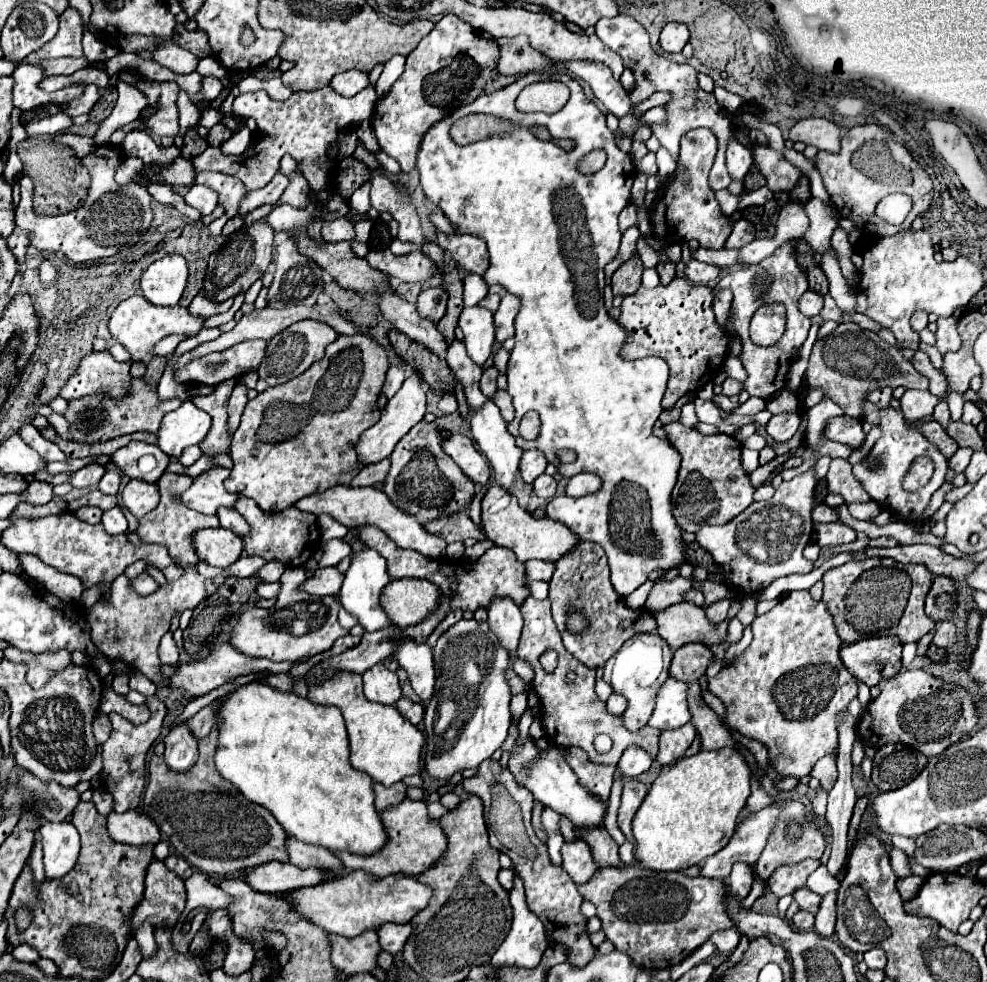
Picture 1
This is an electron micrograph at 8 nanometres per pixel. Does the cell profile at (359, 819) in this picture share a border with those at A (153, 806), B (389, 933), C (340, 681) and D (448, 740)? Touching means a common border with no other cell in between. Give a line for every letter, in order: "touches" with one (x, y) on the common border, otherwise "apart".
A: touches (239, 789)
B: apart
C: touches (347, 736)
D: apart

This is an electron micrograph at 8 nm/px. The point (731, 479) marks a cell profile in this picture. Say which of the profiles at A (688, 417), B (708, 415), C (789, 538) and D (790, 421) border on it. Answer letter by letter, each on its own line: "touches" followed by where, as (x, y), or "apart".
A: touches (686, 425)
B: touches (726, 434)
C: touches (726, 521)
D: apart

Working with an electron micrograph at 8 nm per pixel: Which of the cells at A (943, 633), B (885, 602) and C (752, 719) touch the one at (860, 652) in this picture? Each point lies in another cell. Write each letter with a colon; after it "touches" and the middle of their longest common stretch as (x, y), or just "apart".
A: apart
B: touches (875, 635)
C: touches (845, 664)

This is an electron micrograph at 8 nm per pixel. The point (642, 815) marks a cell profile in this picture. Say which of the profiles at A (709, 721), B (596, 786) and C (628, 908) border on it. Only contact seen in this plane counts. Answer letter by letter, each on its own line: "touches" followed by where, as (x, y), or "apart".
A: touches (719, 748)
B: apart
C: touches (657, 871)

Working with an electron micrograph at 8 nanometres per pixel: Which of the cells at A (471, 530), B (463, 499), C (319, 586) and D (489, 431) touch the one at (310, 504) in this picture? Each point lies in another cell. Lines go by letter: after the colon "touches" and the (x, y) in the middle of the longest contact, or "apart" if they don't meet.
A: touches (433, 533)
B: touches (397, 506)
C: apart
D: apart

